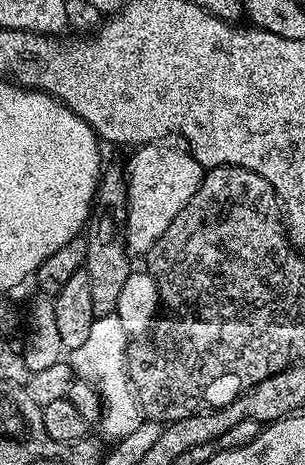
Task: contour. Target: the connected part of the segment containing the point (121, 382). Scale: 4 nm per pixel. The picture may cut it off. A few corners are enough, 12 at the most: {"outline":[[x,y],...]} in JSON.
{"outline":[[115,313],[88,339],[28,375],[43,408],[80,379],[100,394],[98,428],[130,436],[142,415],[128,374],[130,335]]}

